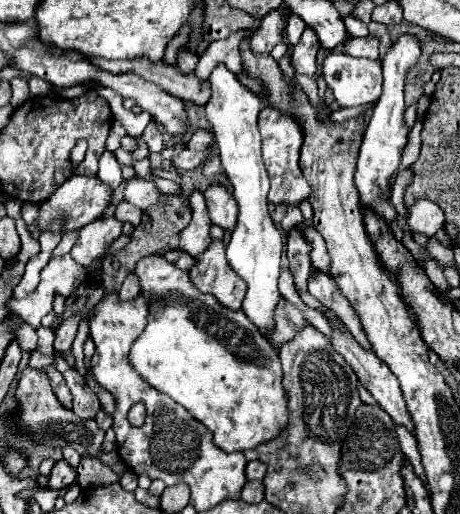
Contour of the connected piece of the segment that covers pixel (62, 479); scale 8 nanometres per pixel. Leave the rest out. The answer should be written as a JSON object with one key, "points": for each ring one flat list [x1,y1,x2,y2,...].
{"points":[[60,460,60,462,54,464,54,468,52,468,50,476,48,476,48,488,60,490,60,488,72,484,74,480,76,480,76,472,68,466,66,460]]}

